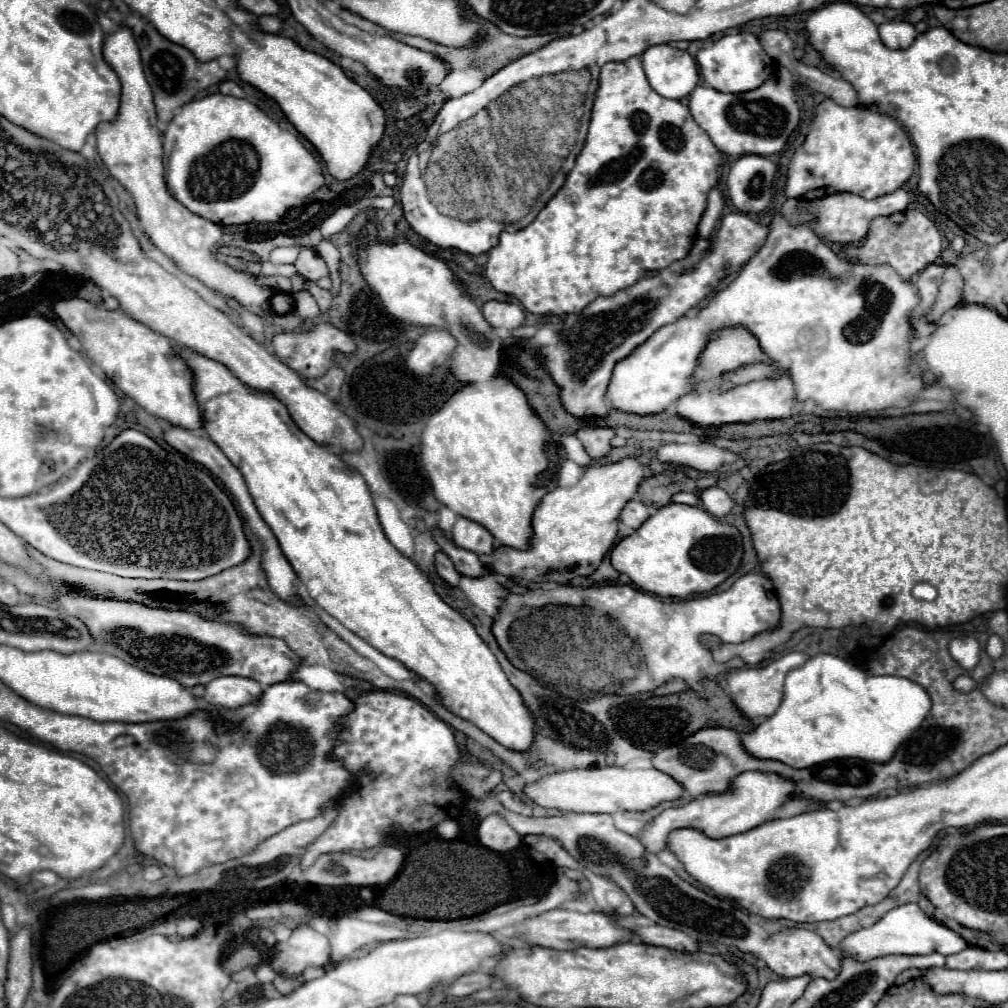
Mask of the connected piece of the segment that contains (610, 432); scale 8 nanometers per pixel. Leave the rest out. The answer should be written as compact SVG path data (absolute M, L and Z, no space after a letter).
M583 427L577 431L577 437L585 445L587 453L593 459L601 459L611 453L611 439L615 437L615 429L609 427Z

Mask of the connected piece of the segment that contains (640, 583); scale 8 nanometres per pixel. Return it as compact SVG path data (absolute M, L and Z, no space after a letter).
M669 503L651 515L635 533L621 539L611 551L611 565L625 573L635 587L659 595L681 597L705 593L723 583L741 563L741 535L733 525L719 523L707 511Z

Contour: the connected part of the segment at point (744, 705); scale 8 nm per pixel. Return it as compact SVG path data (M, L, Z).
M789 653L783 655L779 661L773 661L765 667L743 667L743 669L735 669L729 671L725 675L725 691L731 695L735 707L741 711L743 717L747 719L757 719L757 717L769 717L775 713L775 709L779 707L781 699L783 699L783 681L785 681L785 673L789 673L789 669L795 669L797 665L801 665L801 661L805 661L805 653Z

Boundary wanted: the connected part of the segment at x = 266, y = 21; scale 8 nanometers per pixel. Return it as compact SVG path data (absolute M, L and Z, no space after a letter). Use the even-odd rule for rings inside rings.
M259 17L257 25L263 31L269 31L269 33L279 33L281 31L281 19L279 17Z

